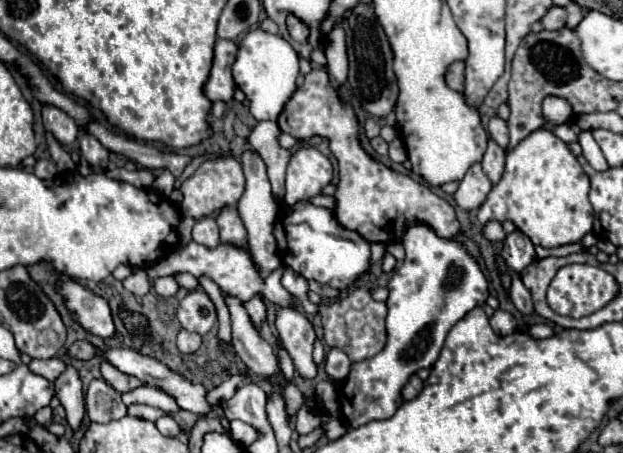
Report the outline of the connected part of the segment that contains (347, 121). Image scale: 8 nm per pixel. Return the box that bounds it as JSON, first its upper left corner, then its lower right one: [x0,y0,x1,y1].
[278,67,460,245]

